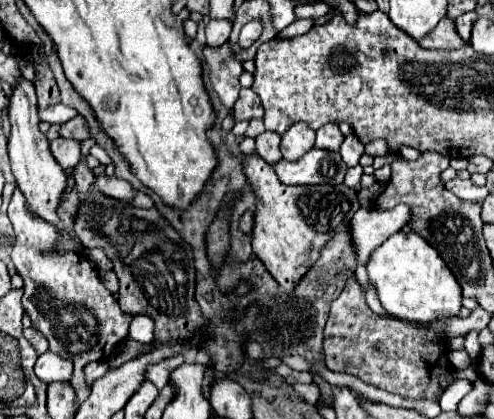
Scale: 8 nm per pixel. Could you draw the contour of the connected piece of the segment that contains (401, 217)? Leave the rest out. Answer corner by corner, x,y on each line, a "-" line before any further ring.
395,205
395,209
379,211
379,209
365,209
361,207
353,219
351,219
351,235
353,235
353,245
359,257
359,267
355,271
355,279
363,289
369,289
369,279
367,279
367,257
375,247
379,247
387,237
393,233
401,231
411,219
411,207
409,205

